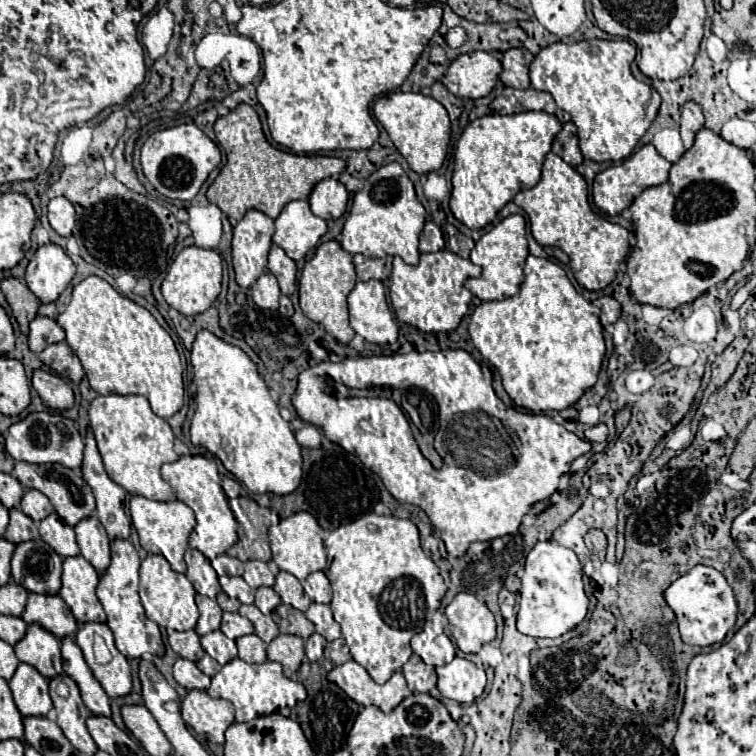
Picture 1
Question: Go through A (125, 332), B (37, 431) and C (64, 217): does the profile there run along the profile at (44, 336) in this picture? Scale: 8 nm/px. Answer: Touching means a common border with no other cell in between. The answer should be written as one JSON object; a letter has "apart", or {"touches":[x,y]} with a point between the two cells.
{"A":{"touches":[61,328]},"B":"apart","C":"apart"}

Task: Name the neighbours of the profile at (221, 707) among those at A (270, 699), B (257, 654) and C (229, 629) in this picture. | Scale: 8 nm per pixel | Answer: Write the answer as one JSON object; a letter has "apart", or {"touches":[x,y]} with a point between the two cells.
{"A":{"touches":[224,699]},"B":"apart","C":"apart"}

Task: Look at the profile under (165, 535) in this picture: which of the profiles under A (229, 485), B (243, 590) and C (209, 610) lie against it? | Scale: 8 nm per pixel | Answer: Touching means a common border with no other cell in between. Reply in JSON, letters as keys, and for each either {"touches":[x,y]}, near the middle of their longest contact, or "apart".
{"A":"apart","B":"apart","C":"apart"}

